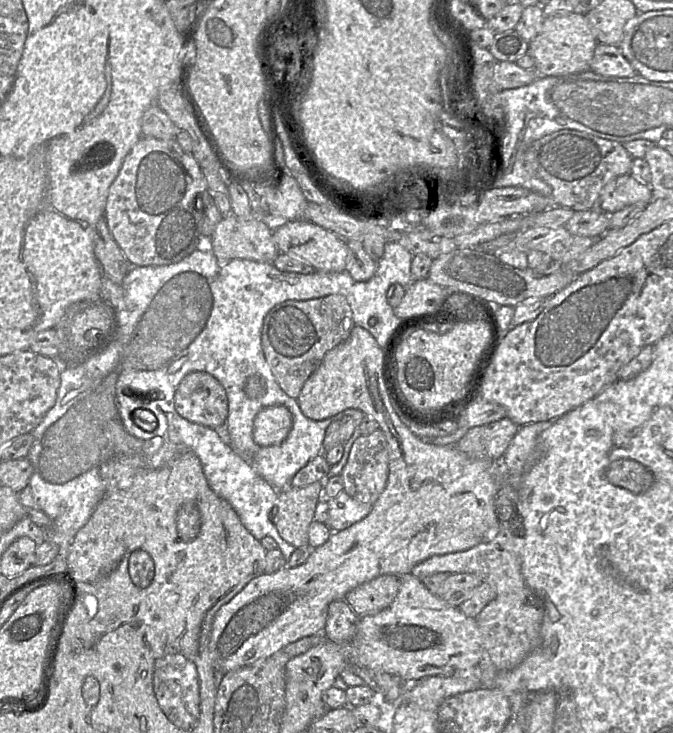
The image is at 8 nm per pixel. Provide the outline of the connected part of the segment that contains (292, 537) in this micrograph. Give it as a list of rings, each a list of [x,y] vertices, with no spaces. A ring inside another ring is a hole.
[[[322,483],[278,490],[278,510],[272,521],[280,536],[296,548],[308,546],[309,525],[315,520],[316,506],[323,497]]]

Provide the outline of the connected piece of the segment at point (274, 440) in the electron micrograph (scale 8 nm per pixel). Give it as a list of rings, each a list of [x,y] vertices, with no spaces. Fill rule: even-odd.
[[[282,405],[262,409],[254,419],[253,440],[262,447],[281,444],[289,435],[293,416]]]

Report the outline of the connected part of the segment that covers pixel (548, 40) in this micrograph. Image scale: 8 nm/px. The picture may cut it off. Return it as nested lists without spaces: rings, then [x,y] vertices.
[[[569,13],[545,17],[538,35],[529,43],[528,54],[541,76],[568,76],[590,70],[598,42],[584,14]]]

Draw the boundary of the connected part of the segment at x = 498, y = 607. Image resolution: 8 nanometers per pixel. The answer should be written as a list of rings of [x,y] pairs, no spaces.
[[[509,472],[508,478],[500,484],[496,494],[495,510],[498,518],[498,529],[488,540],[467,550],[432,556],[415,565],[411,574],[422,580],[438,572],[448,574],[469,573],[477,576],[481,582],[488,583],[494,591],[494,598],[478,614],[476,620],[483,639],[485,658],[488,658],[498,670],[508,671],[520,665],[539,646],[542,637],[544,608],[540,598],[527,585],[522,574],[521,554],[524,544],[524,527],[518,510],[518,484],[510,483]]]

